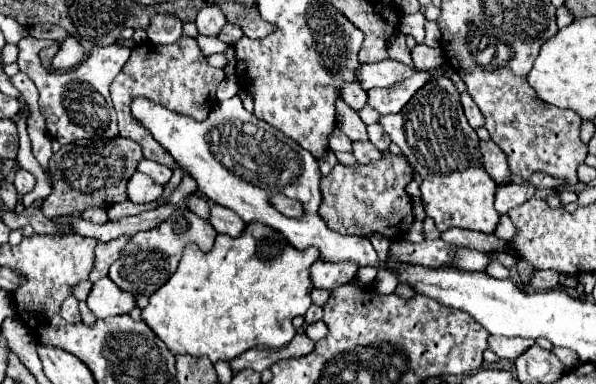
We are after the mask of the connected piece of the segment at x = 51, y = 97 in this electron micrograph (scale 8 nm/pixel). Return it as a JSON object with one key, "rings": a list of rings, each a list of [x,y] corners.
{"rings":[[[24,37],[18,47],[18,65],[20,71],[26,73],[40,93],[40,111],[46,119],[46,129],[50,137],[54,137],[60,145],[72,143],[76,139],[114,139],[118,135],[118,119],[116,109],[110,99],[110,83],[114,75],[124,67],[130,57],[130,47],[124,43],[112,43],[108,47],[96,47],[88,53],[88,57],[72,71],[56,73],[46,71],[38,59],[40,49],[48,47],[50,41],[38,41],[34,37]]]}

